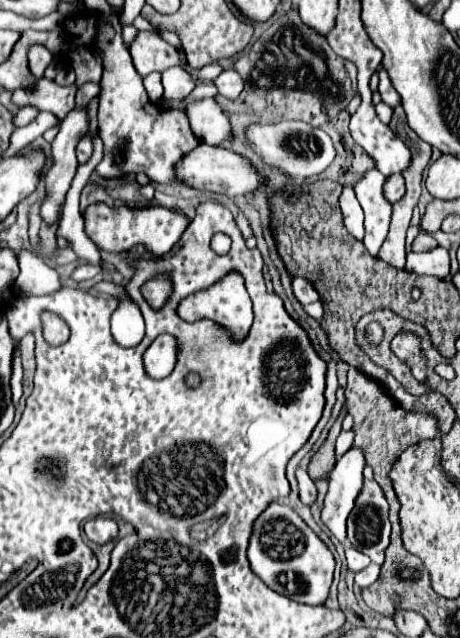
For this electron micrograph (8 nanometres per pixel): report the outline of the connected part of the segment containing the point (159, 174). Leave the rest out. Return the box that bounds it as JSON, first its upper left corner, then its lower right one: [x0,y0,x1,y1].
[95,16,199,180]

